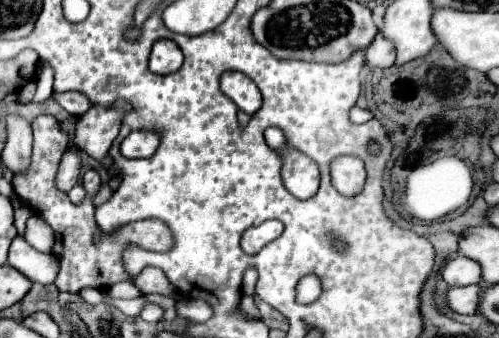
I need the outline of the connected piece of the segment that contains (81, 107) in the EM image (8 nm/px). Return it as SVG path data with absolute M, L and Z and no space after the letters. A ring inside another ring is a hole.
M61 92L61 94L53 94L53 98L73 116L83 116L91 108L91 102L87 100L87 96L79 92Z

